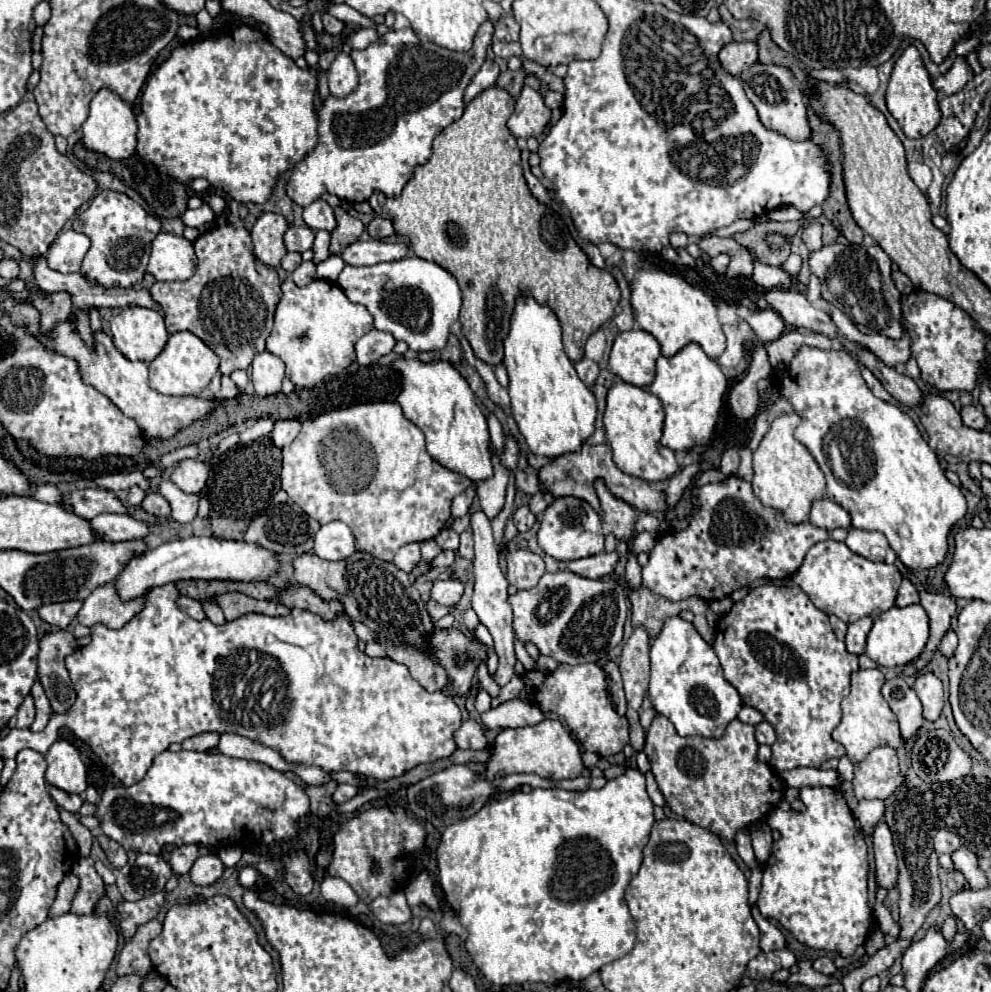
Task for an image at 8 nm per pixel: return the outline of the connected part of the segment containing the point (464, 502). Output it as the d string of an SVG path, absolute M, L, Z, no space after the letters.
M471 486L471 488L467 488L461 496L457 496L455 500L453 500L453 514L467 514L469 512L469 506L471 506L471 502L473 502L473 496L475 496L475 488Z

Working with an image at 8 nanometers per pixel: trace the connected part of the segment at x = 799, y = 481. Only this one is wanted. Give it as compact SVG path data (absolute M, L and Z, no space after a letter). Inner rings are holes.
M783 412L779 414L763 440L759 442L757 450L753 452L753 492L755 496L765 504L779 512L783 512L787 522L799 524L809 518L811 502L825 496L825 476L819 470L815 458L811 458L811 452L793 436L795 428L799 426L803 418L795 412Z

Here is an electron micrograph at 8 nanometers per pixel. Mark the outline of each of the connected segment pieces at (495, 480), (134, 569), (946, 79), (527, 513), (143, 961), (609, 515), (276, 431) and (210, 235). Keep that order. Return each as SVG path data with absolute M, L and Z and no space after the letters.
M497 452L493 454L493 468L495 468L493 478L477 484L477 494L479 494L481 506L483 506L483 512L487 514L487 518L497 516L497 512L503 508L505 488L507 488L507 480L509 480L509 470L501 466Z
M193 536L185 540L175 540L161 544L153 550L131 558L121 570L119 578L113 580L115 592L121 602L145 596L149 590L165 586L177 580L231 580L231 582L259 582L267 580L279 570L279 560L273 550L263 550L263 546L239 542L239 540L221 540L215 536Z
M955 58L951 70L947 74L935 78L933 86L935 86L937 92L943 92L945 96L947 94L955 94L969 82L969 76L973 76L973 74L971 74L969 66L965 64L965 60L963 58Z
M523 504L523 506L519 506L519 508L515 510L513 520L515 520L515 526L517 526L519 532L527 532L527 530L537 522L537 516L529 510L527 504Z
M157 918L139 926L135 936L131 938L131 942L125 944L125 948L119 954L117 974L119 976L147 974L153 968L153 964L149 960L149 954L147 954L147 948L149 948L149 942L159 934L161 934L161 922Z
M597 480L595 488L597 488L597 496L601 500L601 508L605 512L603 520L613 526L615 538L629 540L629 538L637 536L639 532L645 532L645 530L647 532L657 532L659 530L659 520L655 516L639 514L627 502L613 498L609 494L609 490L605 488L603 480Z
M295 418L291 422L275 422L275 428L271 432L271 440L275 446L283 448L297 438L299 430L301 430L301 422L295 422Z
M219 226L211 232L201 234L195 242L195 256L197 256L197 272L183 282L155 282L151 288L151 296L155 302L161 304L167 332L181 332L189 330L199 336L219 358L221 358L221 374L231 374L233 370L241 368L247 370L255 354L265 350L265 340L273 328L273 316L279 304L281 280L275 268L265 266L253 254L251 234L245 226Z

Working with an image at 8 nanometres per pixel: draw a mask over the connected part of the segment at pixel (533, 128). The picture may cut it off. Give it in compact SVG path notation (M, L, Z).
M523 86L521 96L515 104L515 112L507 120L507 128L515 138L539 138L545 128L551 122L551 110L545 106L543 96L529 88Z

